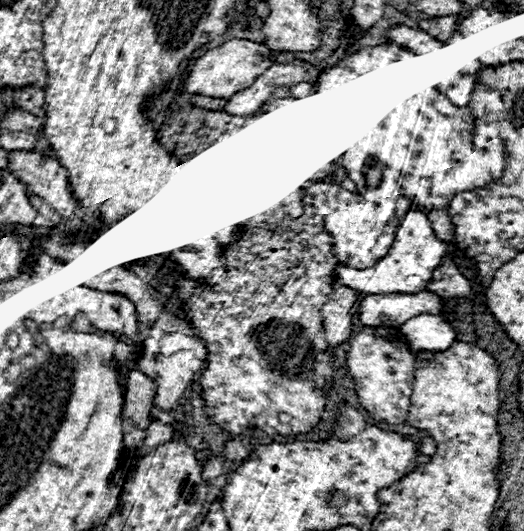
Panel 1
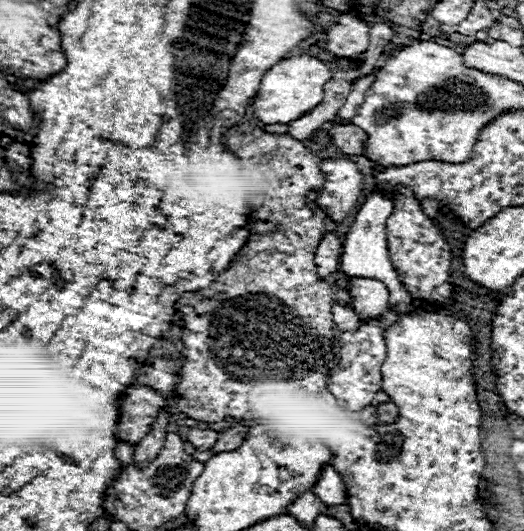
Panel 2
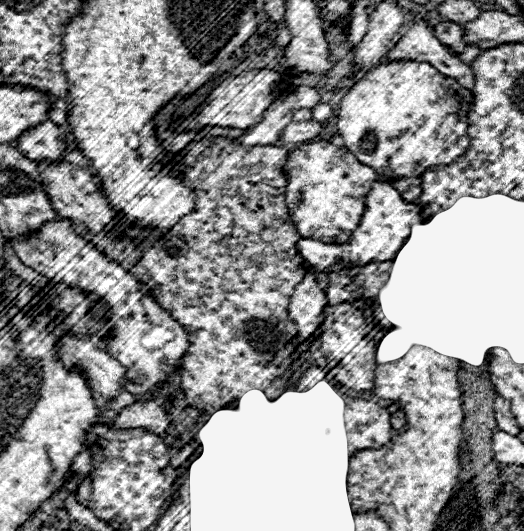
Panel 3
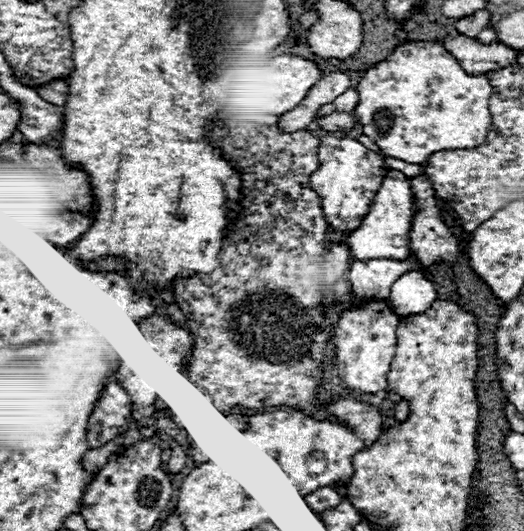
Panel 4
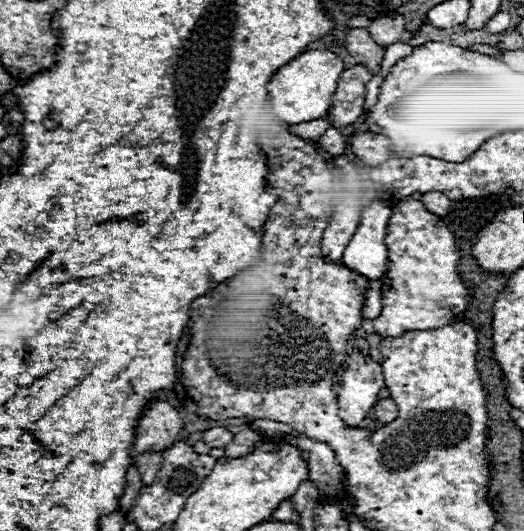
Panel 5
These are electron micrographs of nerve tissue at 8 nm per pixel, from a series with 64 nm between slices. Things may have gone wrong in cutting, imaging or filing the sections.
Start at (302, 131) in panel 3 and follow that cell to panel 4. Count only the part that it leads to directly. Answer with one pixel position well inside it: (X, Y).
(340, 121)

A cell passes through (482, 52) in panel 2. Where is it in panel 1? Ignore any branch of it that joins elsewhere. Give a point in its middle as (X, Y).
(452, 84)

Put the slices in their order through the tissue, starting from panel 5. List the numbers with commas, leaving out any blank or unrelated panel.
5, 2, 4, 1, 3

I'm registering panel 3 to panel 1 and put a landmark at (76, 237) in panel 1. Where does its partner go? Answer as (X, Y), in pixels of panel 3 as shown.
(67, 252)

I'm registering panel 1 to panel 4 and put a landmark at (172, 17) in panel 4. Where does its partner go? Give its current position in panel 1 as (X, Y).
(136, 7)

